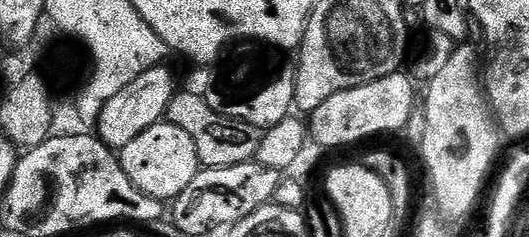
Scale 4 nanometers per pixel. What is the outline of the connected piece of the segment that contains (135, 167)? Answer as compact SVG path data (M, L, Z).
M161 122L145 129L141 137L136 137L118 152L119 165L124 173L145 193L154 199L174 201L181 193L181 189L189 186L189 181L197 177L201 164L197 157L197 147L185 129L177 129L177 125Z

